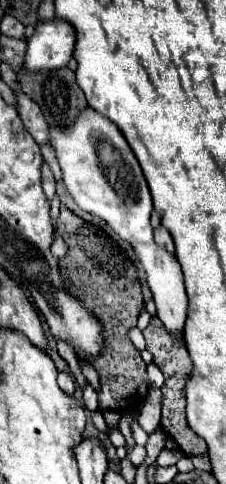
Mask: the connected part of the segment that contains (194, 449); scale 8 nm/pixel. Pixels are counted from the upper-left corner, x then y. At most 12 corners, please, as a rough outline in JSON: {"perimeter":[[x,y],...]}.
{"perimeter":[[153,317],[143,337],[165,375],[161,429],[185,455],[207,453],[185,419],[191,359]]}

